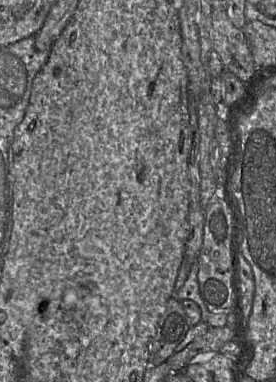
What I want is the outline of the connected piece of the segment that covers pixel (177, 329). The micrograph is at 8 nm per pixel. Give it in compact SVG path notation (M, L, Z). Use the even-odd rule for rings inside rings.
M171 297L150 343L149 366L166 362L191 327L181 301Z

